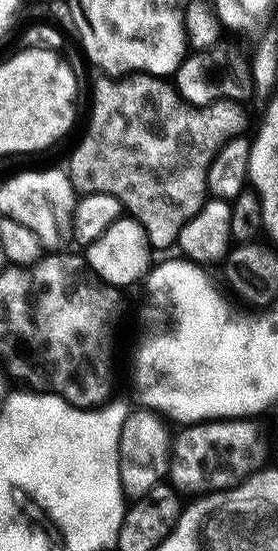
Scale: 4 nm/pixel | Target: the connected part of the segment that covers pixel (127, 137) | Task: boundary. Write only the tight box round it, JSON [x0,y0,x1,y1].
[68,73,247,248]

